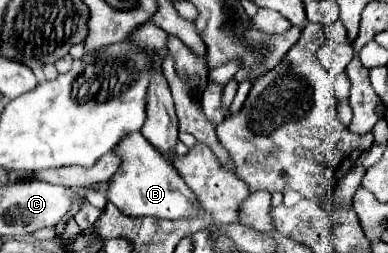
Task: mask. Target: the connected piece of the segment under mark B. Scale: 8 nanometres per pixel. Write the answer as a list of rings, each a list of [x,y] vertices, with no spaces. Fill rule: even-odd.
[[[128,134],[128,138],[124,138],[124,142],[114,152],[122,156],[122,166],[108,182],[106,196],[122,214],[132,218],[156,216],[166,220],[192,220],[202,210],[194,198],[194,192],[186,186],[176,168],[154,146],[148,146],[142,134]]]

